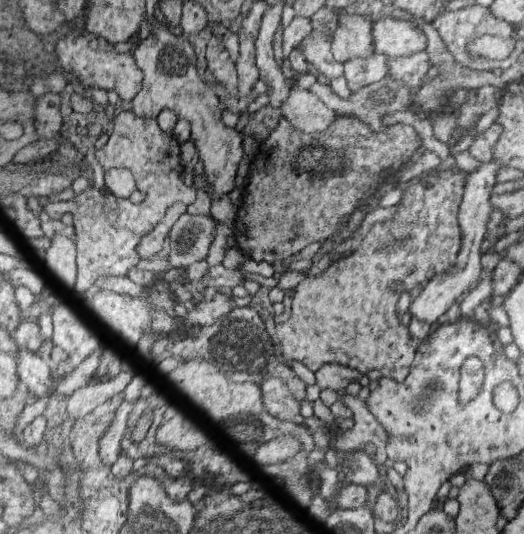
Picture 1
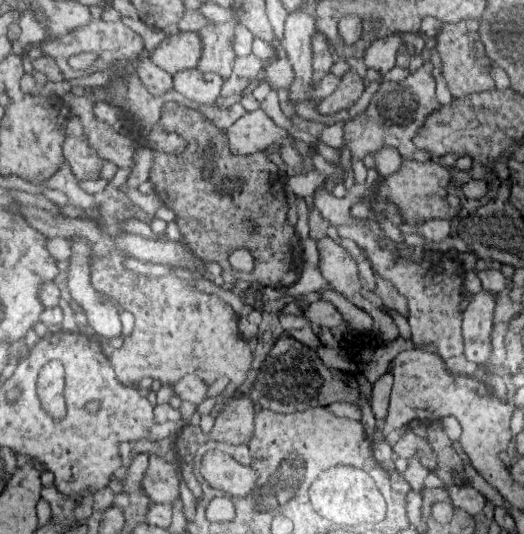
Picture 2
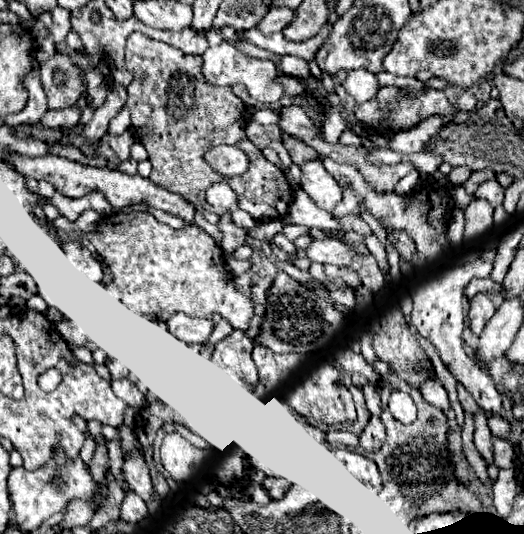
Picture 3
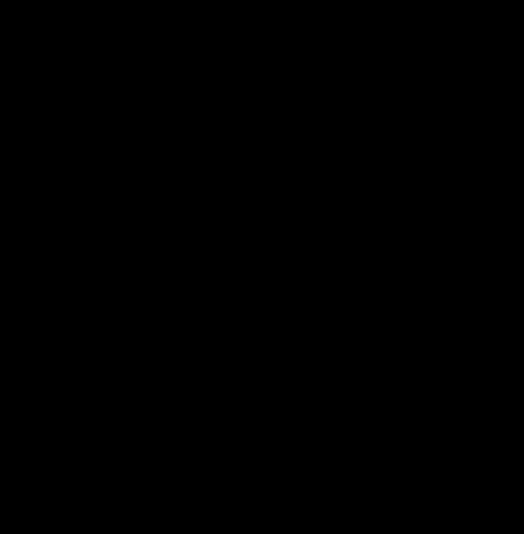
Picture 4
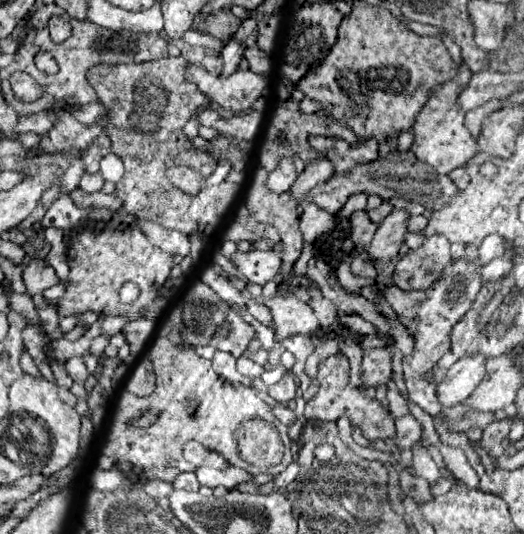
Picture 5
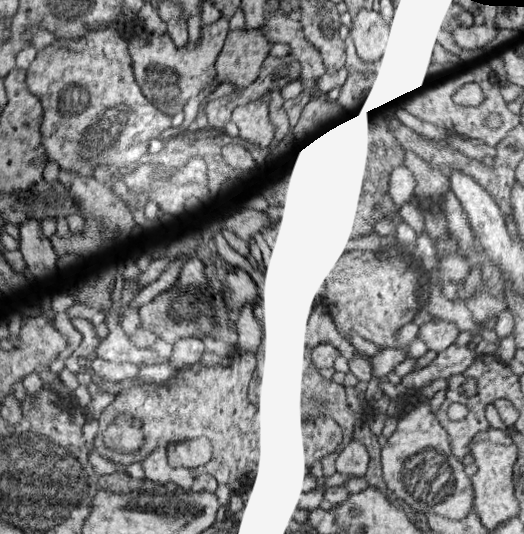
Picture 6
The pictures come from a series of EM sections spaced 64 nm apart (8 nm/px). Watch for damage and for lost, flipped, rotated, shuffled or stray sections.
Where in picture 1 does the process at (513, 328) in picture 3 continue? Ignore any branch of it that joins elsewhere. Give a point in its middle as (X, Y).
(35, 371)

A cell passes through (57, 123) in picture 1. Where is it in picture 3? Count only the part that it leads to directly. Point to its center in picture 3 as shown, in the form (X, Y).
(521, 102)

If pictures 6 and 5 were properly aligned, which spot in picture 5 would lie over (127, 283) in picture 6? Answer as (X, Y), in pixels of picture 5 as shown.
(264, 310)

